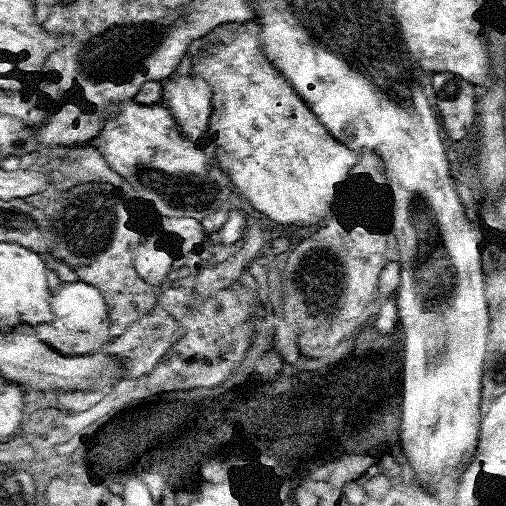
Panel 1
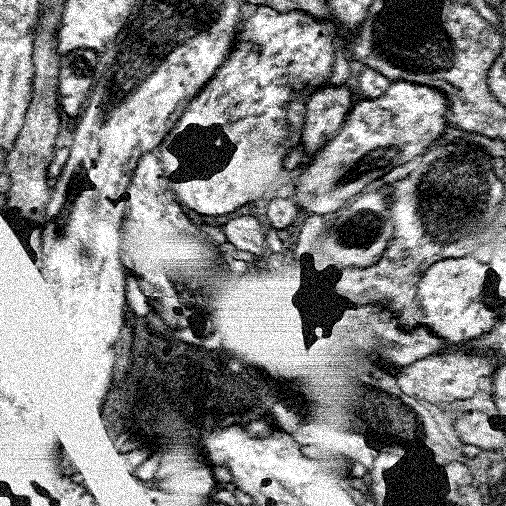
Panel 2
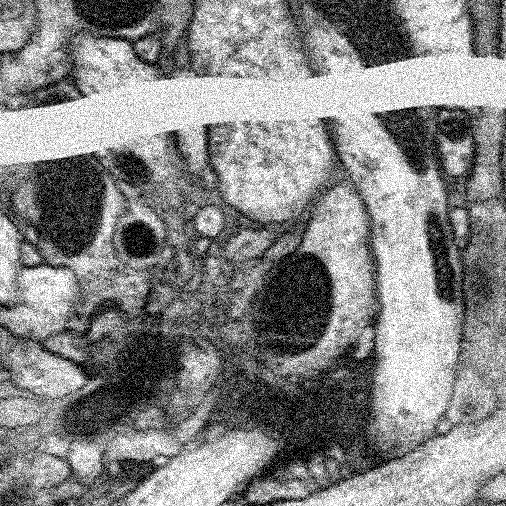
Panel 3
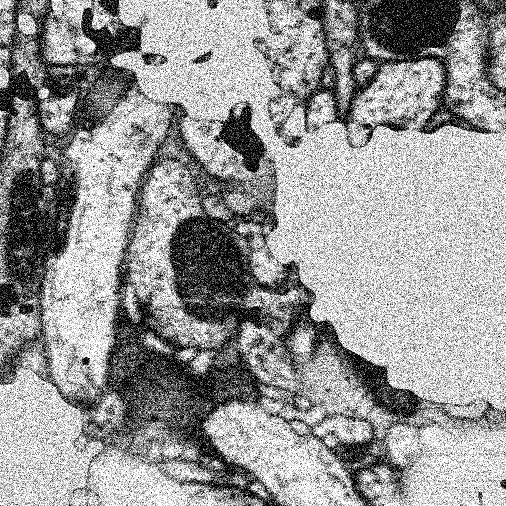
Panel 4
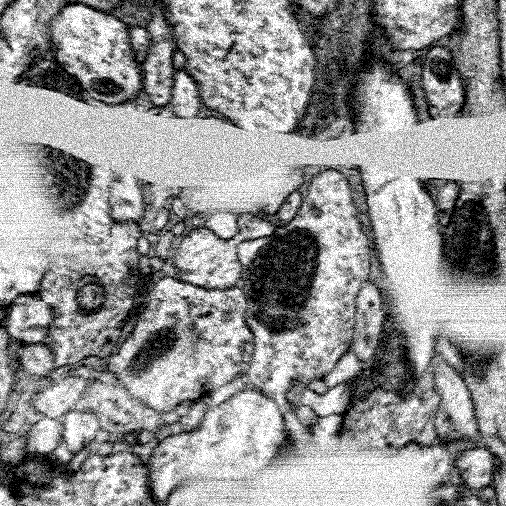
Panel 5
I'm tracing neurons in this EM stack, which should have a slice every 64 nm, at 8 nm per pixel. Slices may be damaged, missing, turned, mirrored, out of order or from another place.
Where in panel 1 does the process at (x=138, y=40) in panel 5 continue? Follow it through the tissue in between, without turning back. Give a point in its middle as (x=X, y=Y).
(x=150, y=92)

